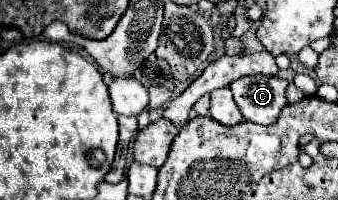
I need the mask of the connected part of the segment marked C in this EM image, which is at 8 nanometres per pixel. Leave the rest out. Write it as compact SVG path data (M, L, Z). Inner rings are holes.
M243 76L231 86L233 98L245 120L255 124L273 124L287 104L287 80L277 76Z

